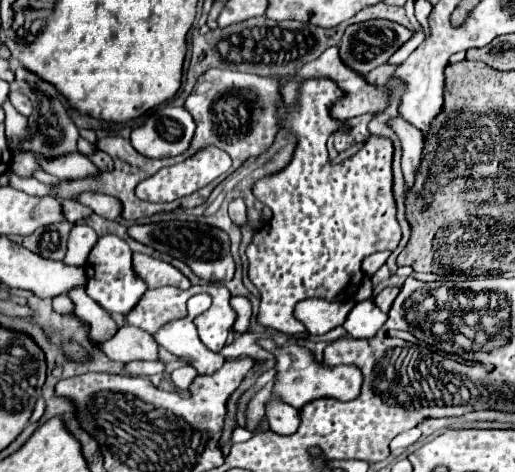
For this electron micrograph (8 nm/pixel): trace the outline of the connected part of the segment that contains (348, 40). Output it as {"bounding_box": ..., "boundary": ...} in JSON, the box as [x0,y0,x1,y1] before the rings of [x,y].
{"bounding_box":[340,20,412,76],"boundary":[[[368,20],[368,22],[350,24],[342,36],[342,42],[340,42],[340,58],[346,66],[350,66],[352,70],[358,70],[358,74],[366,76],[376,66],[388,62],[388,58],[404,42],[408,42],[408,38],[412,38],[412,30],[408,30],[406,26],[392,22],[392,20]]]}

